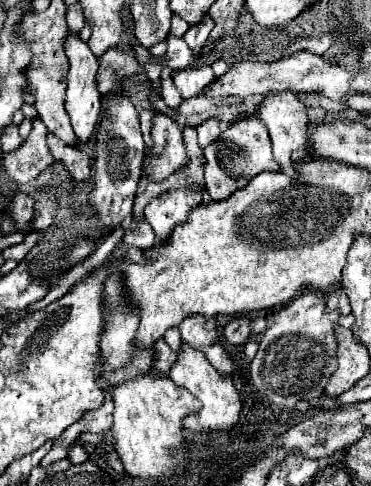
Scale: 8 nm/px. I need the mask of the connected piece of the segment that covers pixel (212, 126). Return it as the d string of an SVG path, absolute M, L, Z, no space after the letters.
M209 118L205 122L201 122L199 126L195 126L195 132L199 136L199 146L207 146L211 142L215 142L219 138L219 118Z

